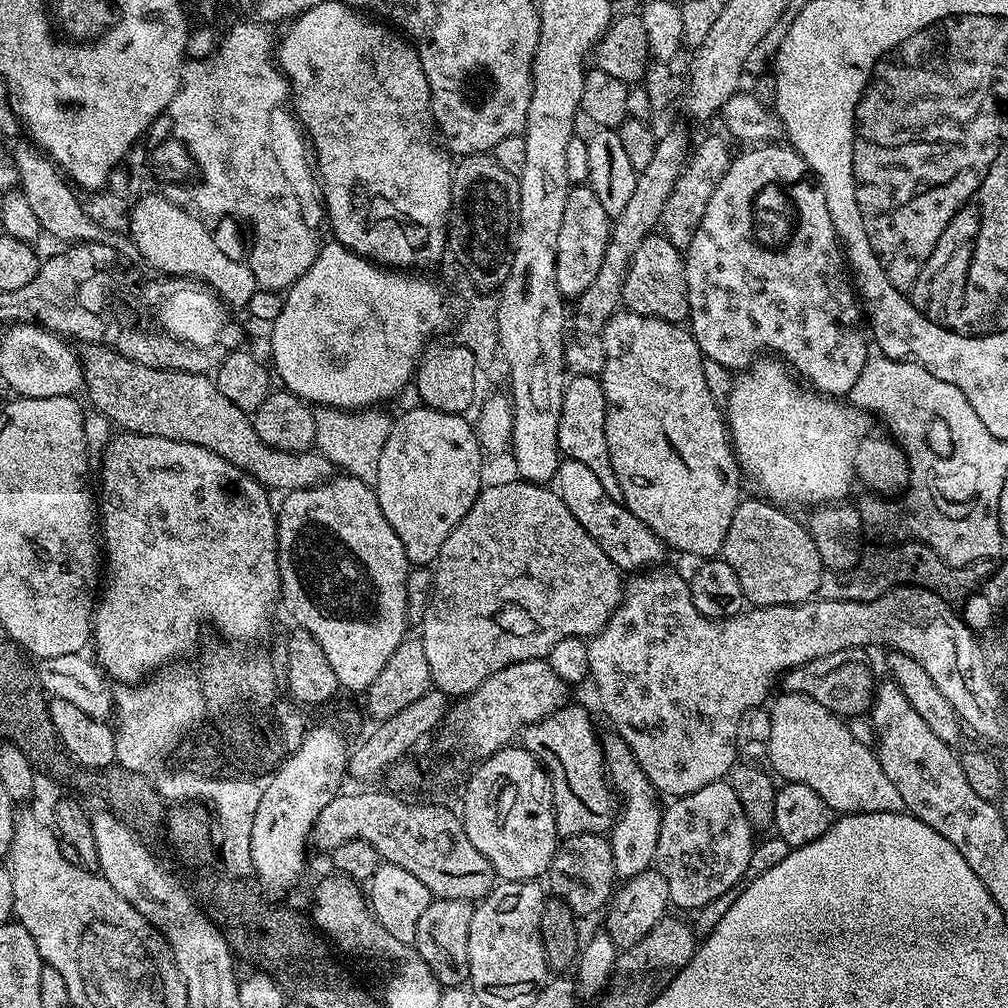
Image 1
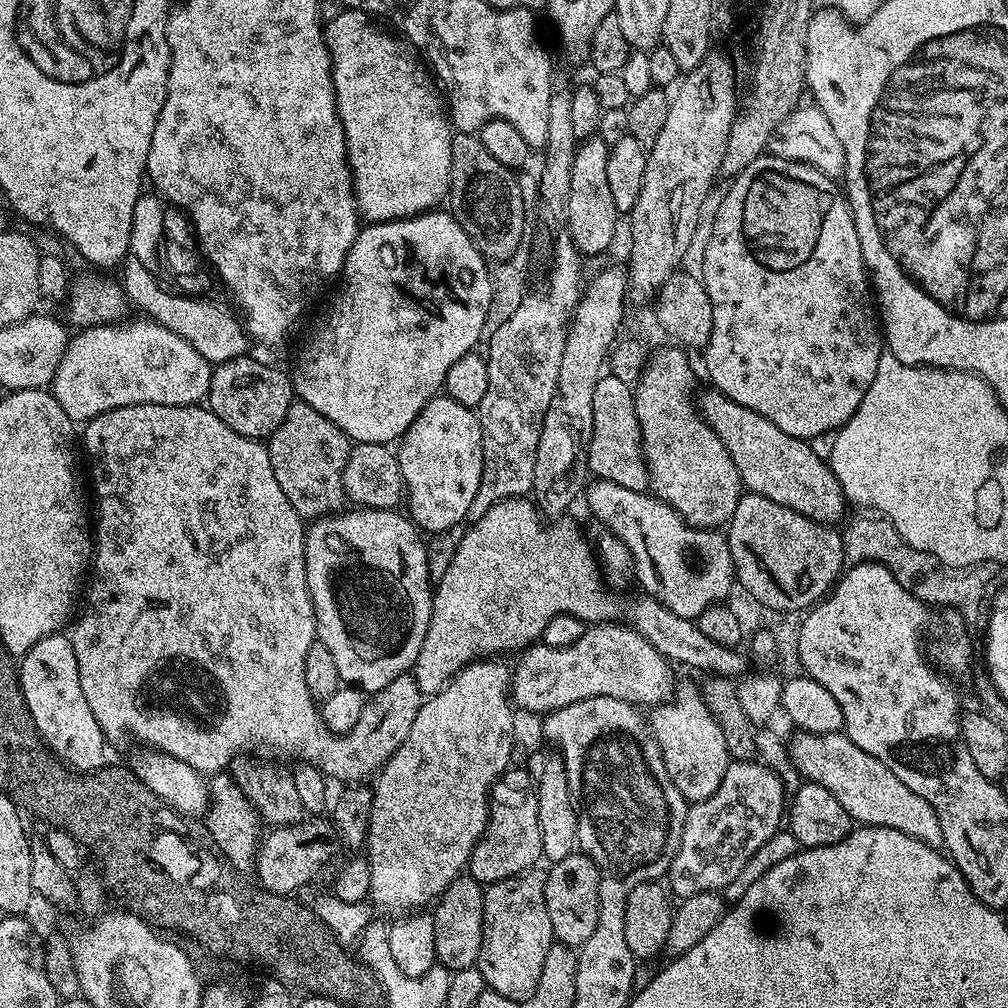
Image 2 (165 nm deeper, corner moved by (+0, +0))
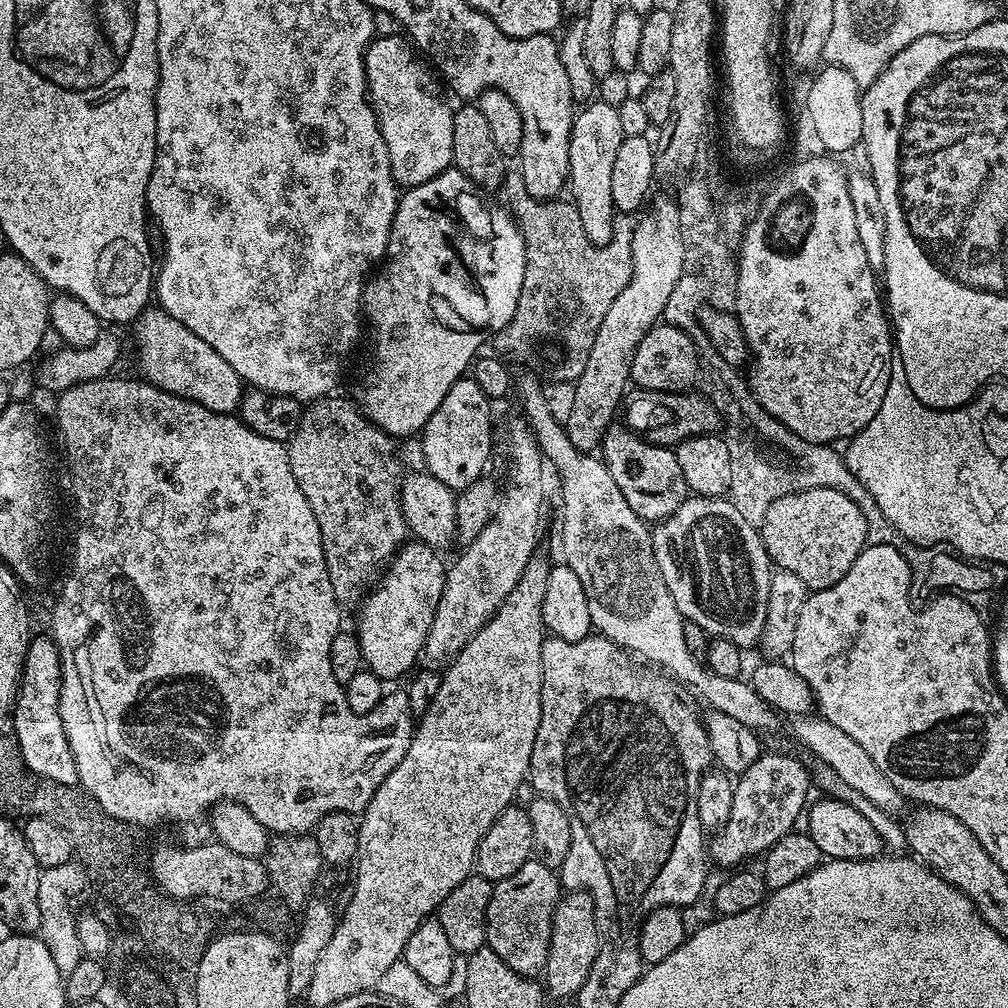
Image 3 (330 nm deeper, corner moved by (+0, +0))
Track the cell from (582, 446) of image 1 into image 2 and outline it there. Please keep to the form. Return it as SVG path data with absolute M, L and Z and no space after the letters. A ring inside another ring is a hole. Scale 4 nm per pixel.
M610 374L601 375L600 381L594 386L594 430L588 447L588 471L595 479L618 482L618 486L626 486L626 490L648 492L650 488L644 447L640 445L640 427L633 385L621 382Z

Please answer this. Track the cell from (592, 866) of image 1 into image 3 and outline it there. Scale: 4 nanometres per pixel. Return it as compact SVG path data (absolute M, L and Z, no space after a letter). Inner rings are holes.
M583 890L565 891L554 910L552 945L542 973L547 995L557 996L560 1000L567 996L568 999L575 998L578 990L582 990L582 982L586 982L586 974L590 974L590 966L594 966L594 958L598 958L599 949L600 935L594 914L594 898Z

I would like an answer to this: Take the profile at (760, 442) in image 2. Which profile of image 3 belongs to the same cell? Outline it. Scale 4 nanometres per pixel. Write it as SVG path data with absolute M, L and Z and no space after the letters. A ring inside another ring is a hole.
M636 388L629 391L622 401L623 423L650 444L675 446L689 440L691 436L715 433L720 419L722 419L721 411L708 397L695 391L659 392L649 388Z

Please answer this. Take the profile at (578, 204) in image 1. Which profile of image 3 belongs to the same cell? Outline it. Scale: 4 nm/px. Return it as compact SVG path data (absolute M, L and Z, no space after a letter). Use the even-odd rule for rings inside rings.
M599 98L585 103L575 113L570 130L570 166L568 184L572 188L571 203L576 206L580 228L592 244L607 244L618 231L618 213L612 196L612 171L618 146L622 146L624 132L621 127L619 110L602 102Z

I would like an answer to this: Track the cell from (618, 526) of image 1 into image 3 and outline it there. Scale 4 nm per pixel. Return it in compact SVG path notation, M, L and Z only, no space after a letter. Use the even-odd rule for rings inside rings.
M689 495L666 519L651 529L654 558L662 581L674 598L674 606L687 623L702 626L709 637L734 642L741 650L755 649L760 642L762 626L766 626L766 602L770 602L770 586L774 565L768 557L757 525L728 498Z

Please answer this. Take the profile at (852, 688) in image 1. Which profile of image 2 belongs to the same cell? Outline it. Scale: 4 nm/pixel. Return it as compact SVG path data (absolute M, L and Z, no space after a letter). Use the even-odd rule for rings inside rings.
M512 497L496 503L482 518L473 521L468 527L470 528L465 530L464 537L455 541L453 558L446 574L434 584L430 626L426 630L422 650L418 650L416 665L412 667L411 675L415 676L418 690L425 697L440 691L452 677L478 658L496 658L501 655L499 652L516 654L537 643L544 635L546 622L559 616L573 616L583 620L588 626L605 622L627 622L676 666L685 664L688 668L702 668L702 672L706 674L733 678L743 677L749 671L748 660L740 650L710 642L710 638L706 638L706 634L698 630L695 620L674 614L653 596L618 596L610 592L602 575L601 565L594 555L593 545L588 545L579 524L570 519L570 516L547 522L531 499Z

